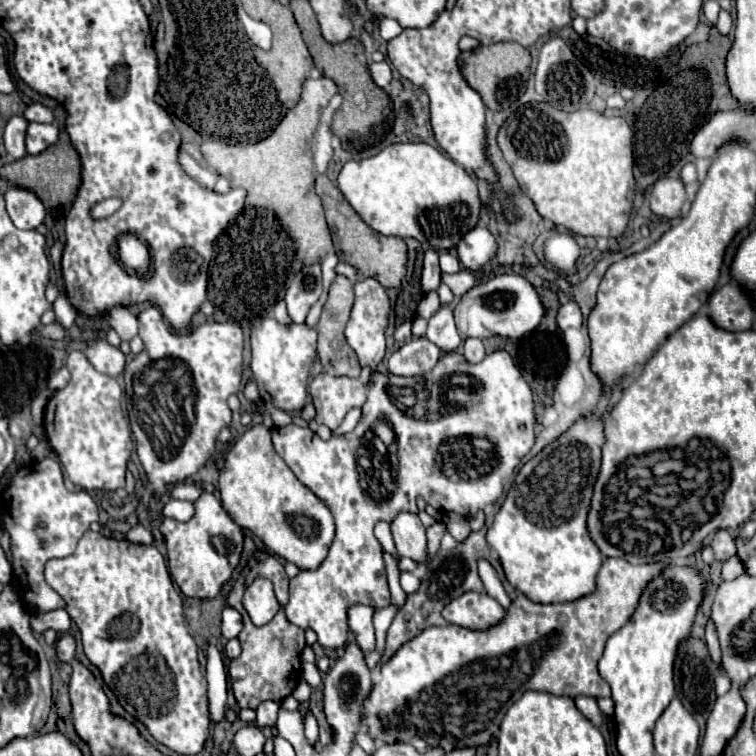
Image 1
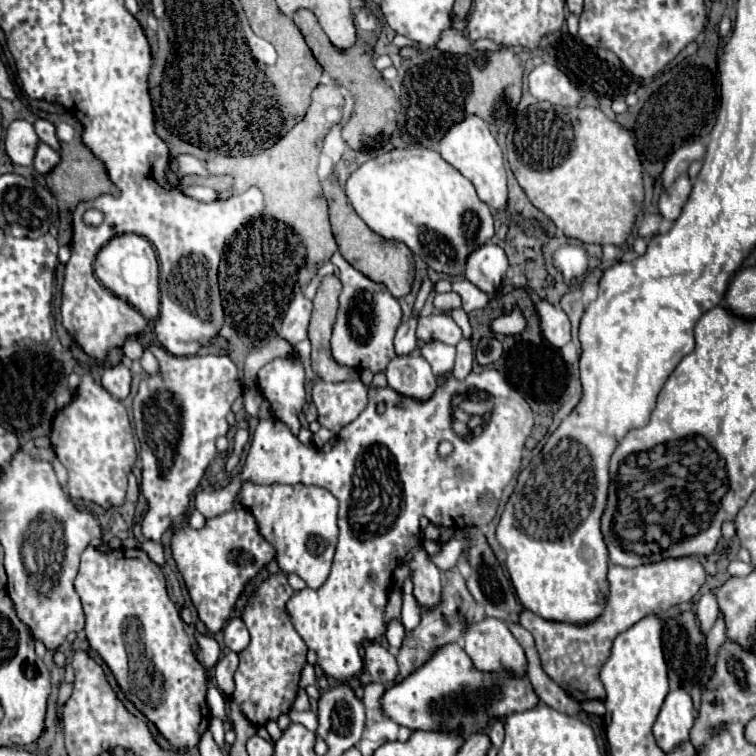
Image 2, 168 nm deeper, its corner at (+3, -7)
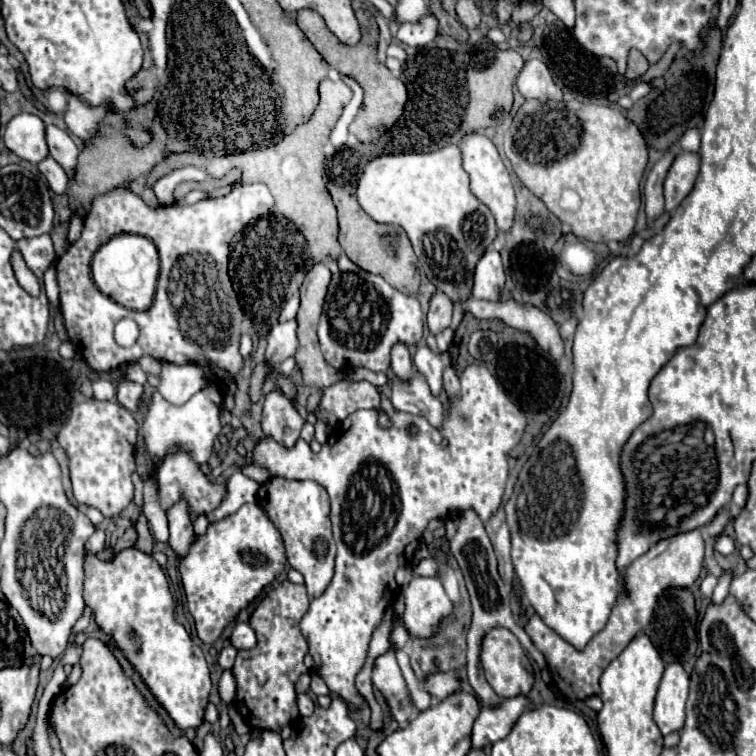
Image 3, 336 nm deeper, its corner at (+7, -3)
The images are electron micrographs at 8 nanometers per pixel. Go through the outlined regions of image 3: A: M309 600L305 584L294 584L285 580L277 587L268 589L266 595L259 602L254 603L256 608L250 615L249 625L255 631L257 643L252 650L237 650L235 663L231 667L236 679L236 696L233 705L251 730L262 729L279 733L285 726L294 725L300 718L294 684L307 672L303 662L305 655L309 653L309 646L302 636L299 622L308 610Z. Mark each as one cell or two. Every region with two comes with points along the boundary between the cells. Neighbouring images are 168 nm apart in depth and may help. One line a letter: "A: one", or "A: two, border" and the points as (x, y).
A: one

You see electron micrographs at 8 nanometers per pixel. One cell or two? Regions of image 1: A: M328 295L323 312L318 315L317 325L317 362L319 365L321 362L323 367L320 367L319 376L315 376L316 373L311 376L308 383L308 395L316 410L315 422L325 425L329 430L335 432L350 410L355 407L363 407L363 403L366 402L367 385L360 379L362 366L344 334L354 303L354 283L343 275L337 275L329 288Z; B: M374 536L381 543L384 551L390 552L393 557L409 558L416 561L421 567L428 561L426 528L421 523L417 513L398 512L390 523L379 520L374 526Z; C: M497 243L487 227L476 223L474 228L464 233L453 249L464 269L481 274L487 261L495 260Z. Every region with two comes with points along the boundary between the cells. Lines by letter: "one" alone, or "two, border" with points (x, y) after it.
A: two, border (321, 370), (333, 375), (347, 375), (359, 379)
B: two, border (390, 523), (389, 531), (396, 556)
C: one

